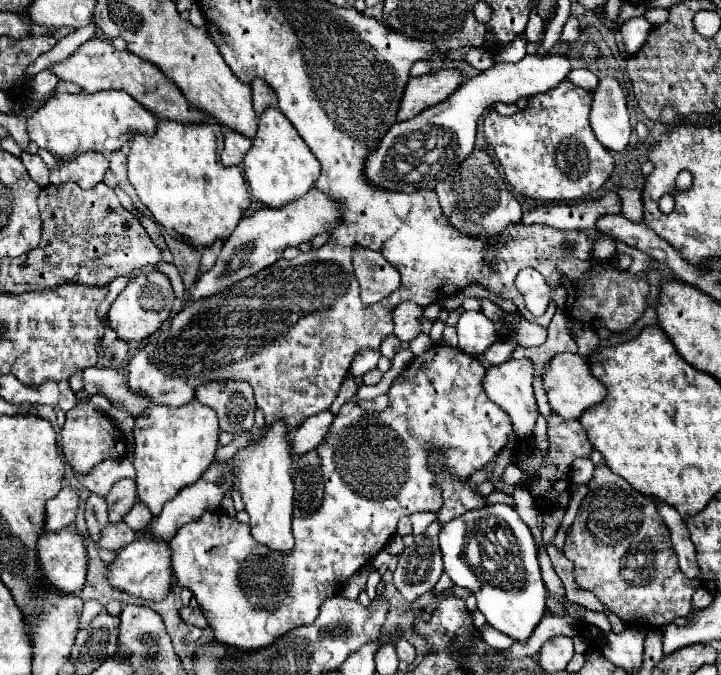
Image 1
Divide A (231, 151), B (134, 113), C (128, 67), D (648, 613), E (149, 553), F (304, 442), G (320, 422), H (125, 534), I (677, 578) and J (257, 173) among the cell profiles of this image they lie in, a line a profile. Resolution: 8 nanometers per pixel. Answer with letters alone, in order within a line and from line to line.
A
B
C
D I
E
F G
H
J

